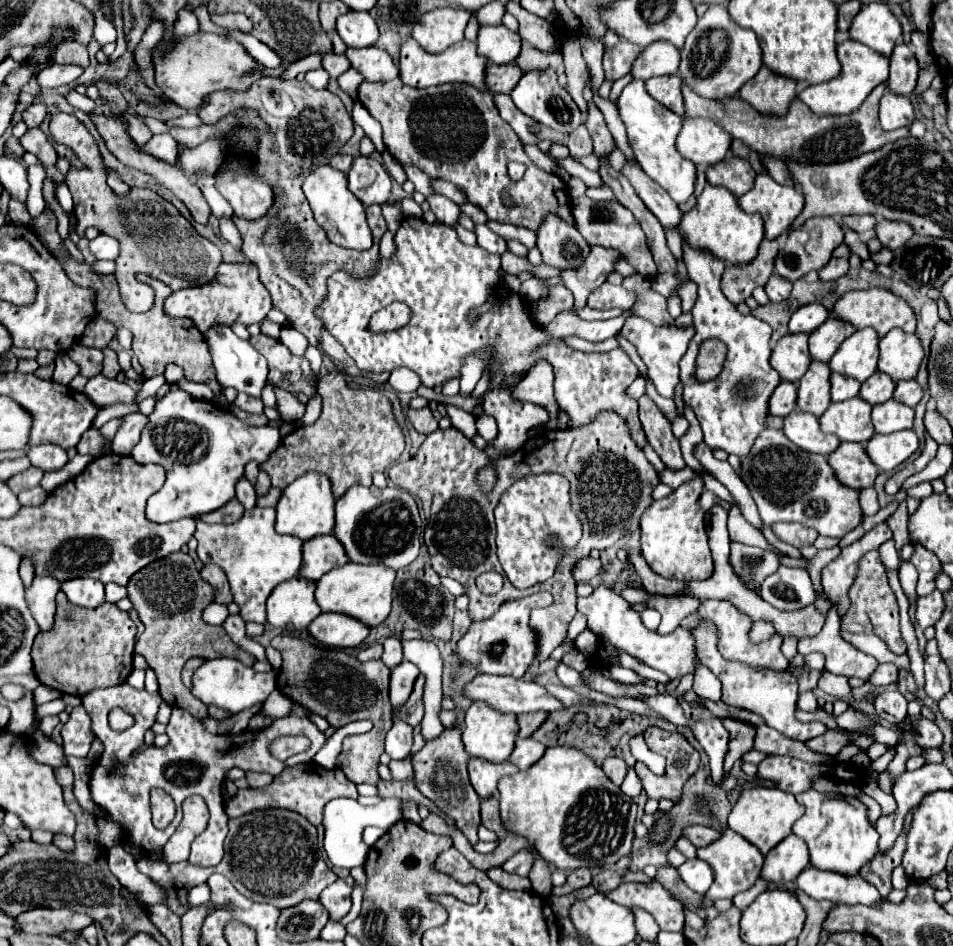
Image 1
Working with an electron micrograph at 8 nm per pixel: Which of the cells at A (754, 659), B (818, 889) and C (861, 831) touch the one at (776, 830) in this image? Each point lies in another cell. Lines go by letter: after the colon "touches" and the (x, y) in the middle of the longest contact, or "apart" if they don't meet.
A: apart
B: apart
C: touches (801, 815)

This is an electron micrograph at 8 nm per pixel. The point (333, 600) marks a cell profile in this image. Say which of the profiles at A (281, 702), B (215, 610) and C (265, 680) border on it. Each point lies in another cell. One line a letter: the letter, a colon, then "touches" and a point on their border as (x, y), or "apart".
A: apart
B: apart
C: apart

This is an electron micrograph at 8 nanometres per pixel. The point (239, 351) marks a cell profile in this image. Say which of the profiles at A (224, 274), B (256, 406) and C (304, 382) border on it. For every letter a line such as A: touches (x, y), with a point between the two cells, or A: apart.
A: touches (216, 327)
B: touches (249, 394)
C: touches (262, 355)

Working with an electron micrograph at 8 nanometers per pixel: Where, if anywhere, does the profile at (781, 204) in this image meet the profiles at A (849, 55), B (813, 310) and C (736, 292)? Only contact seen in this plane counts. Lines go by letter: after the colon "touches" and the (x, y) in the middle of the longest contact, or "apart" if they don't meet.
A: apart
B: apart
C: touches (771, 239)

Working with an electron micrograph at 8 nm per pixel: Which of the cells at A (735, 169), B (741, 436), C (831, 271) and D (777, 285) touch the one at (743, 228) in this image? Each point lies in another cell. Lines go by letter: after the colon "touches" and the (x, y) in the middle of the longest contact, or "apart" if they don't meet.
A: touches (724, 187)
B: touches (705, 251)
C: apart
D: apart

